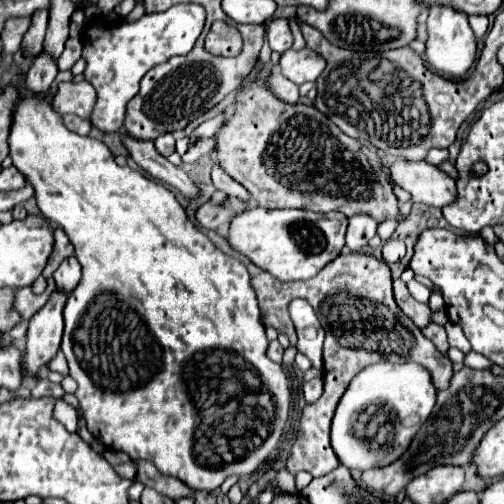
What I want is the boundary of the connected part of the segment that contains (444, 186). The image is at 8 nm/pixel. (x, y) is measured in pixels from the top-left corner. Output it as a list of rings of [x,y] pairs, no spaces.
[[[399,160],[391,166],[391,178],[413,196],[413,202],[445,208],[457,200],[455,180],[425,160]]]

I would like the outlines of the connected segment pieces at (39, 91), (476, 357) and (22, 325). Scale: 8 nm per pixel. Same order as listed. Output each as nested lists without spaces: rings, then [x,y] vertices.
[[[39,54],[27,74],[27,88],[37,98],[45,98],[51,82],[57,76],[57,62],[53,62],[47,54]]]
[[[470,351],[464,358],[464,364],[473,369],[490,369],[494,364],[483,355]]]
[[[20,322],[17,326],[13,327],[11,332],[7,333],[9,341],[13,342],[21,351],[25,349],[27,329],[28,322]]]

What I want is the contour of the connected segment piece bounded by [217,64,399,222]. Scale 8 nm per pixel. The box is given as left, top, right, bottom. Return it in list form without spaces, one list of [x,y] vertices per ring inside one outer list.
[[[267,64],[261,70],[257,82],[243,86],[241,94],[237,96],[237,110],[219,130],[217,162],[225,168],[225,172],[229,172],[229,176],[243,184],[255,198],[255,202],[263,208],[305,208],[313,212],[337,210],[345,216],[365,212],[373,216],[377,222],[383,222],[387,218],[399,218],[397,198],[383,172],[381,158],[377,156],[377,152],[345,136],[315,106],[287,104],[277,100],[265,84],[269,72],[271,64]]]

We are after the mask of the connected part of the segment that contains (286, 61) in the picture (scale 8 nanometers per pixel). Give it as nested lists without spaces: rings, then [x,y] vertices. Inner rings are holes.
[[[309,48],[301,50],[285,50],[279,60],[279,72],[295,84],[315,82],[325,68],[325,60],[317,56],[317,52]]]

